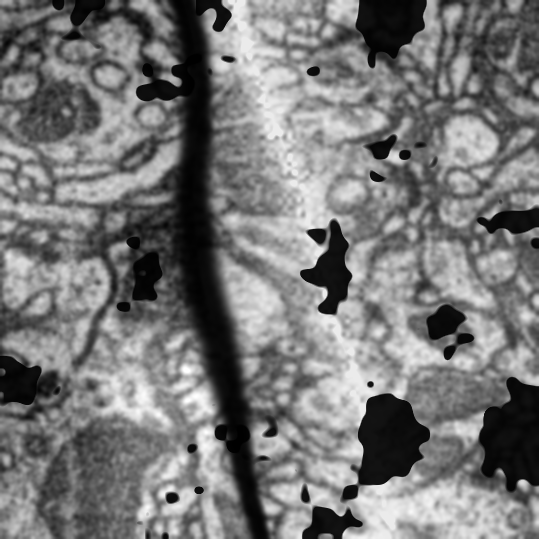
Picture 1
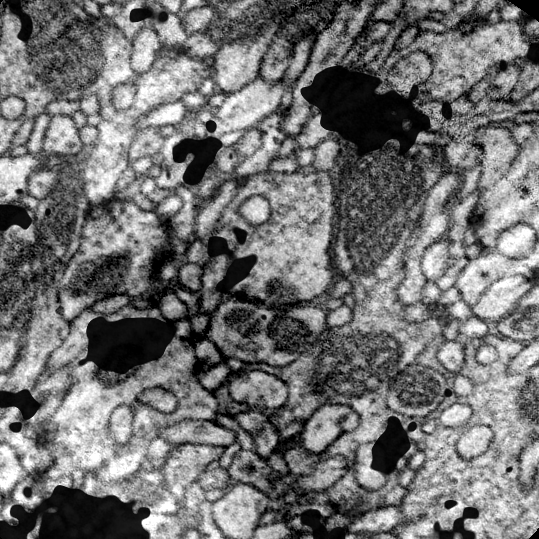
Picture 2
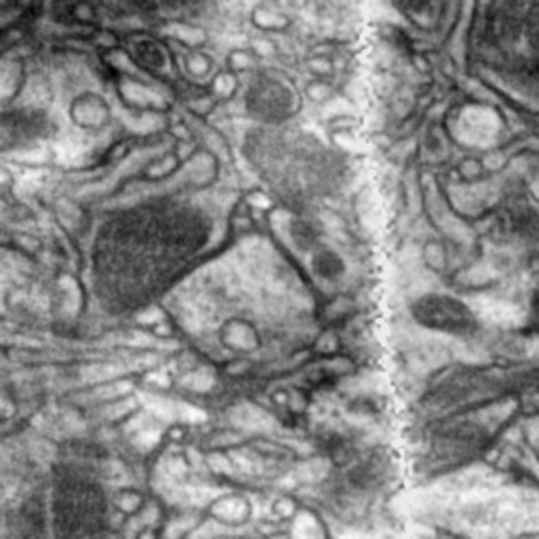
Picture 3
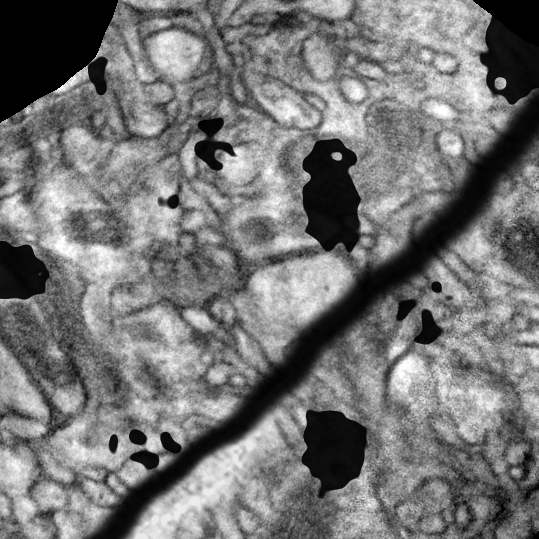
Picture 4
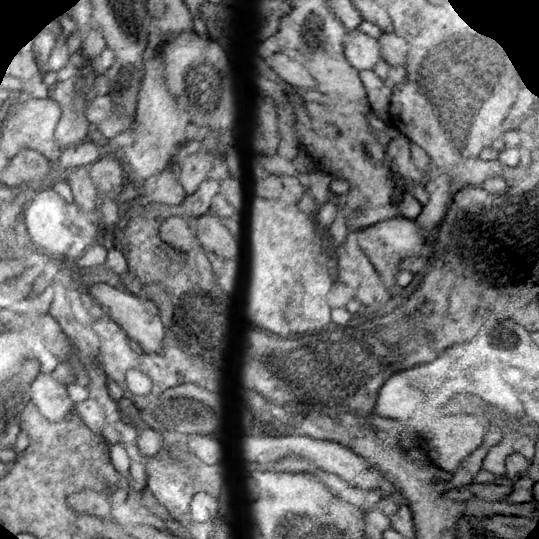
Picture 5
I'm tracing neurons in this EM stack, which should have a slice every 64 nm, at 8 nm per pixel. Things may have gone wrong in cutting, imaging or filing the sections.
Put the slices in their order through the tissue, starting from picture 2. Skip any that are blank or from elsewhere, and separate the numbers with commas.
2, 3, 4, 1, 5

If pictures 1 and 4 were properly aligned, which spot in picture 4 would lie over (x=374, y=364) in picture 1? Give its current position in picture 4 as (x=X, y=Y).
(x=125, y=288)

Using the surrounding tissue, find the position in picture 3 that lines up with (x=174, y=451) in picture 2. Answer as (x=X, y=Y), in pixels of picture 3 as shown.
(x=468, y=213)

